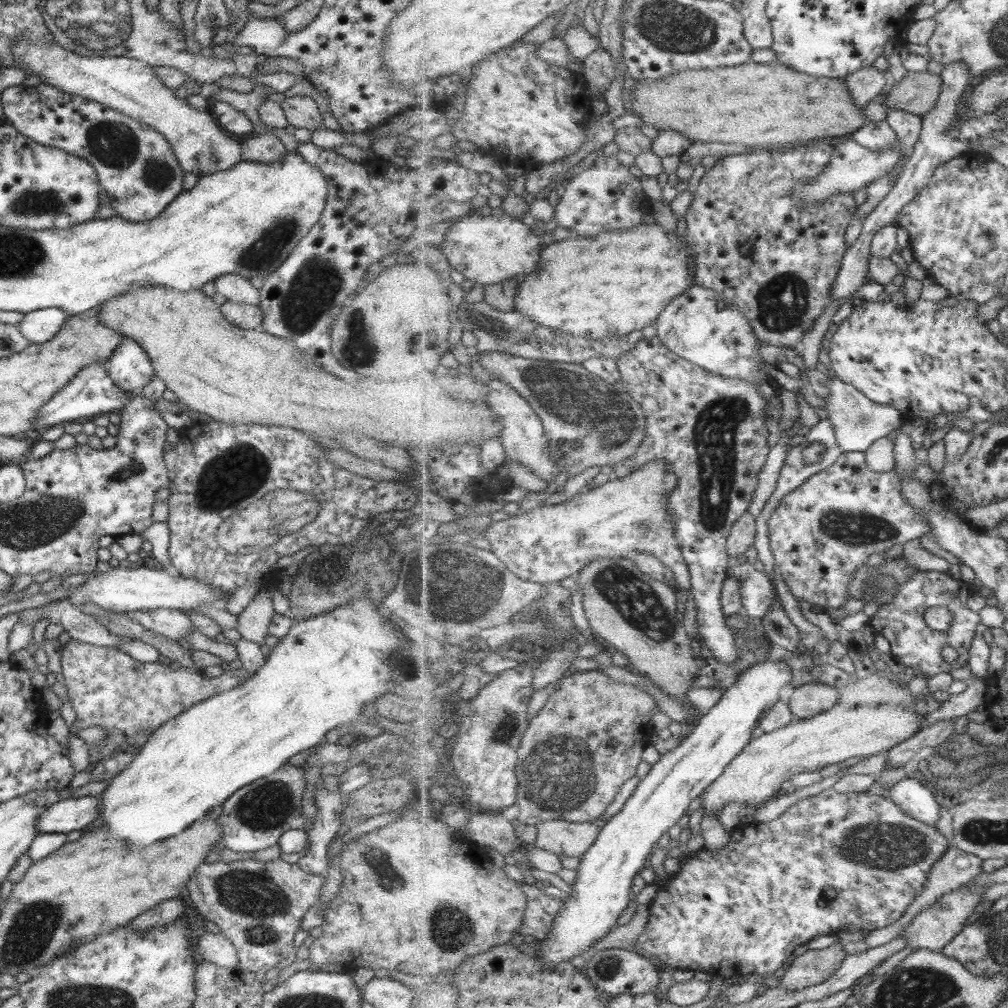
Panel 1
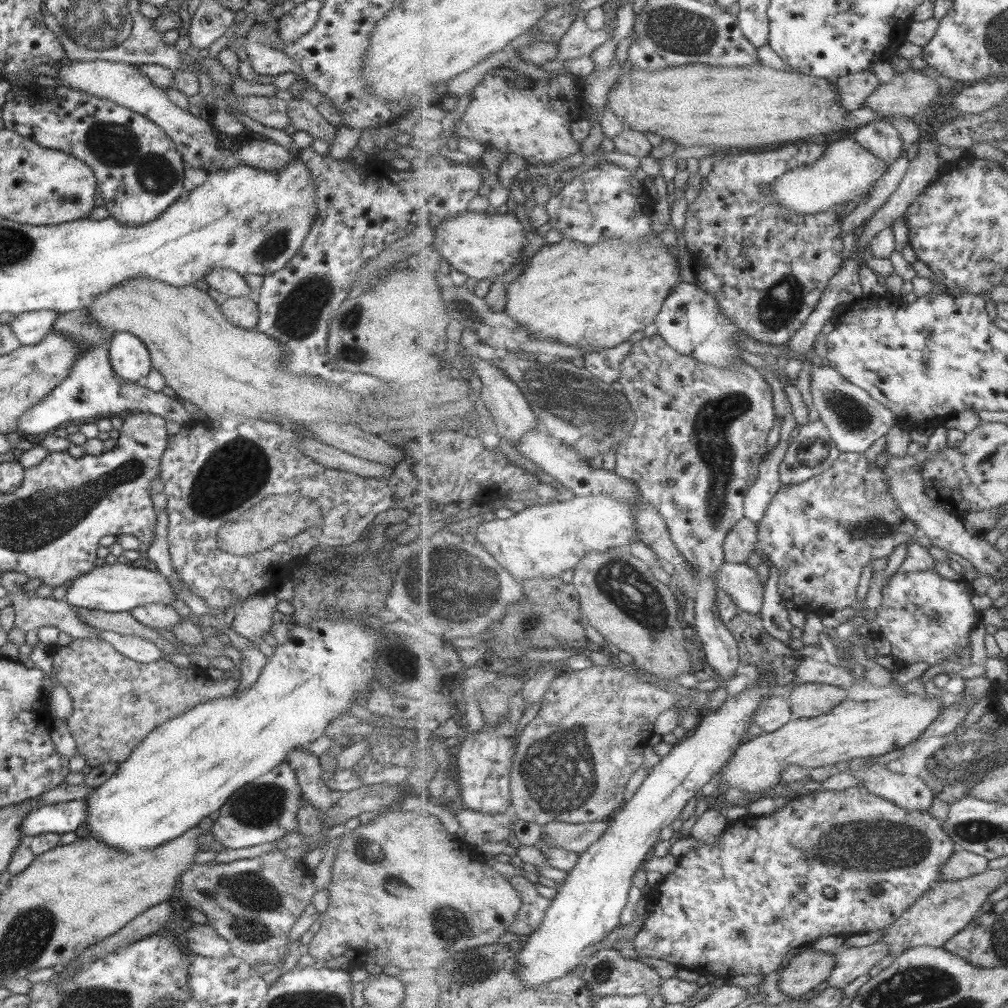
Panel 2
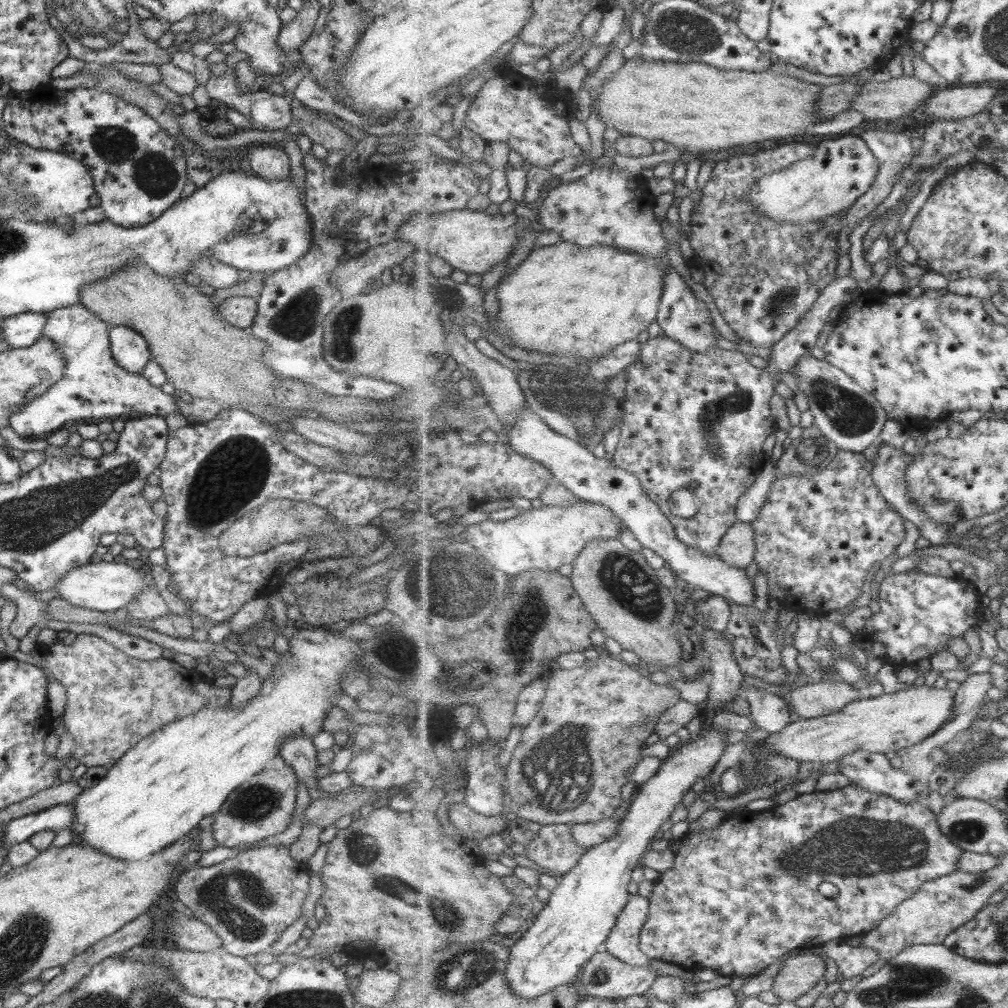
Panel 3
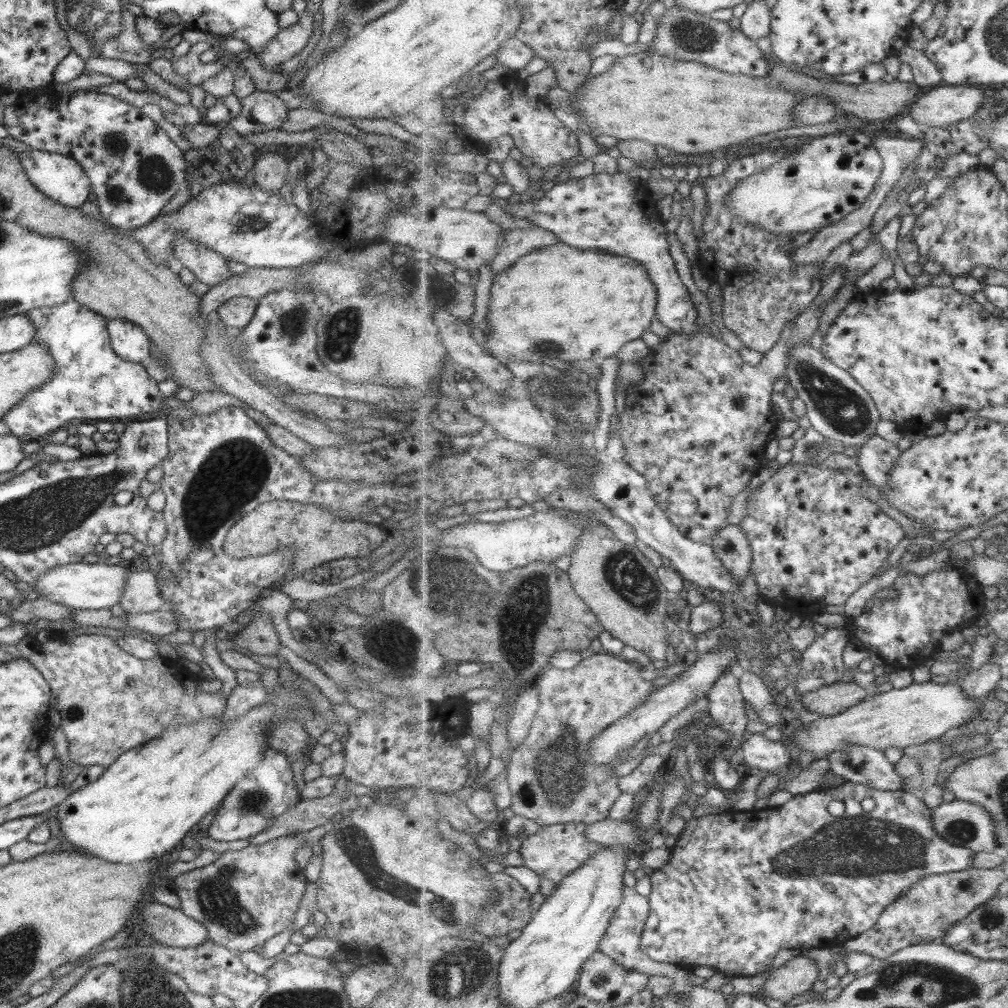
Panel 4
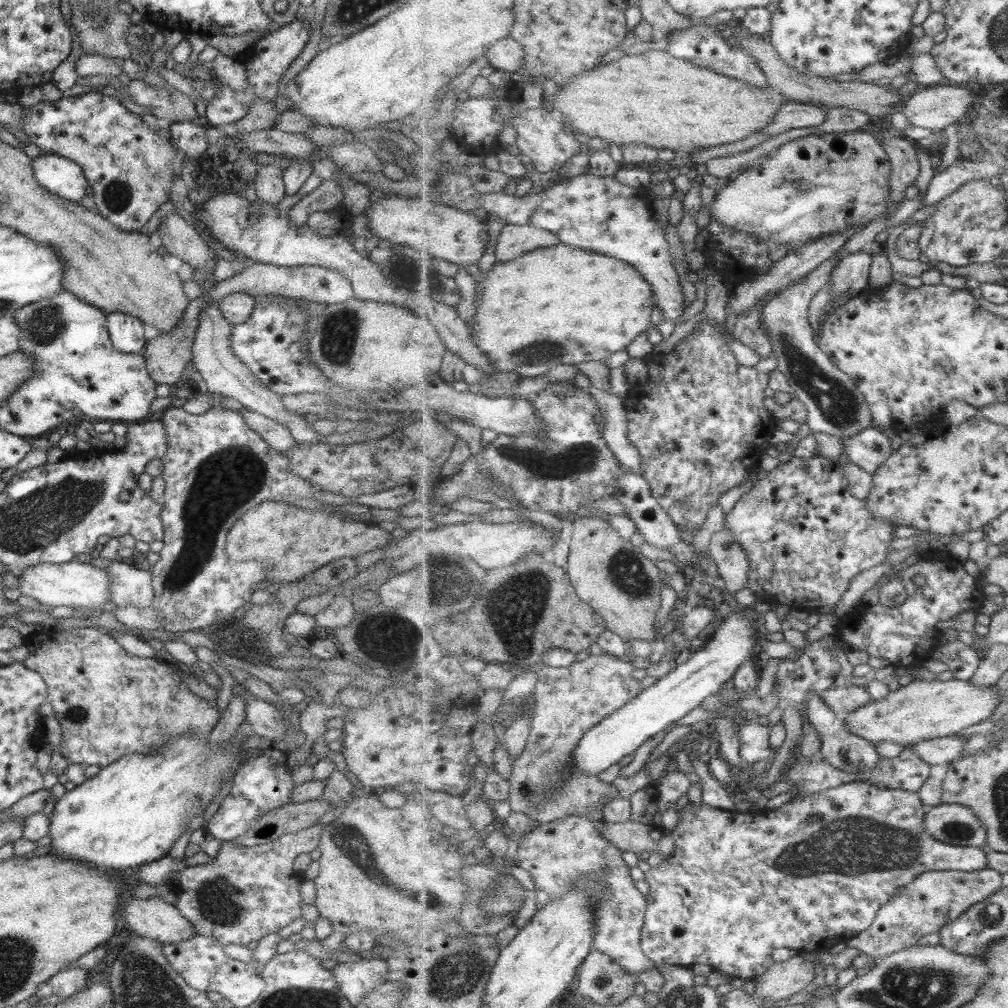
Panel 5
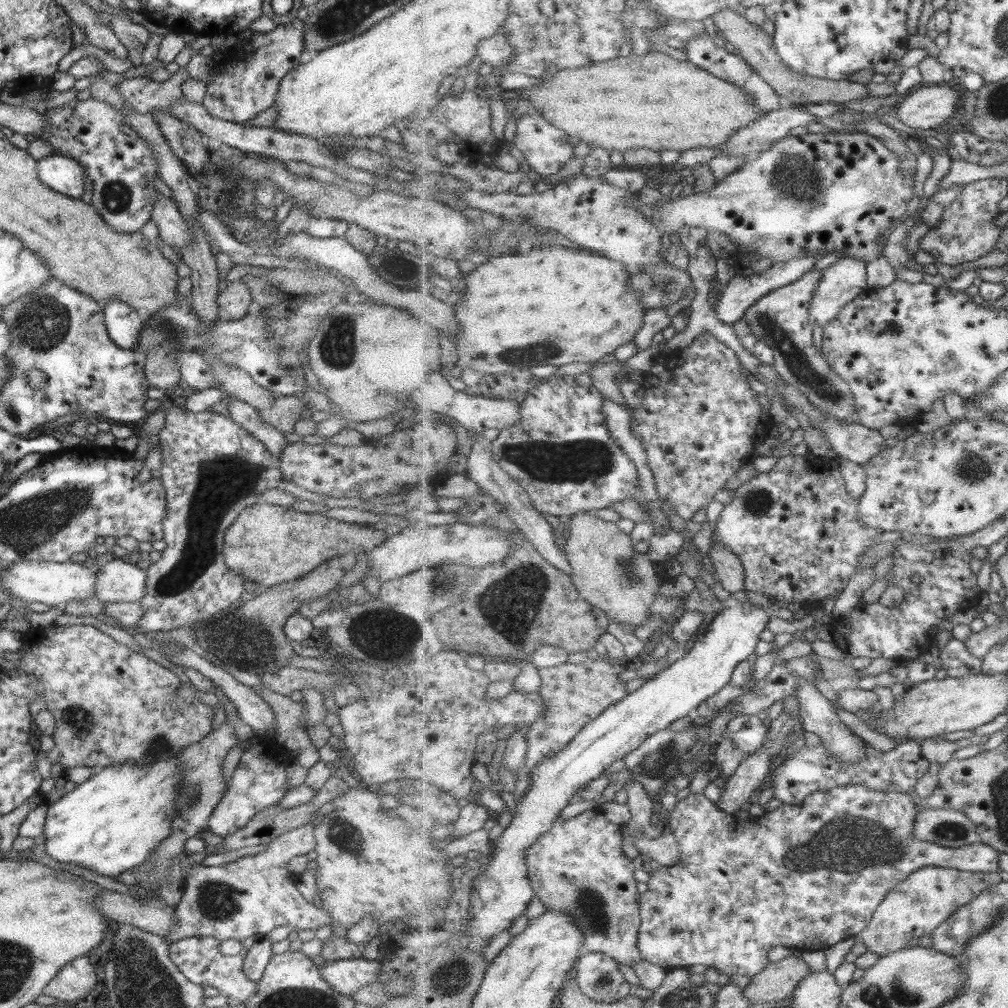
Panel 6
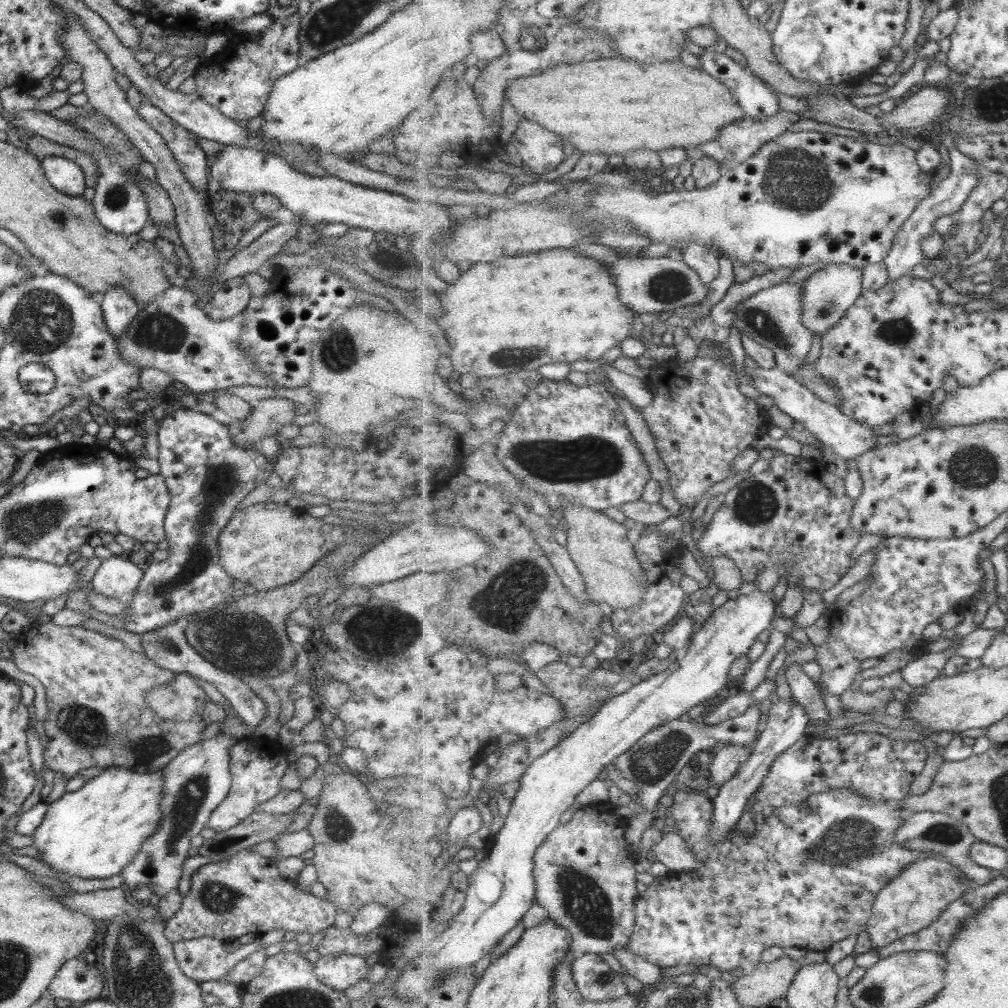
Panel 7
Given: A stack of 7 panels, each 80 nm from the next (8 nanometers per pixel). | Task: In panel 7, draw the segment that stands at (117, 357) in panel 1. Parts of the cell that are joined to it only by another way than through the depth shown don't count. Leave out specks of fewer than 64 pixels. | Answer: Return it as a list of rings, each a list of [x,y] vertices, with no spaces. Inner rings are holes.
[[[113,286],[97,299],[108,333],[113,338],[123,335],[129,322],[133,321],[133,317],[137,317],[137,303],[127,295],[125,289],[121,289],[121,286]]]

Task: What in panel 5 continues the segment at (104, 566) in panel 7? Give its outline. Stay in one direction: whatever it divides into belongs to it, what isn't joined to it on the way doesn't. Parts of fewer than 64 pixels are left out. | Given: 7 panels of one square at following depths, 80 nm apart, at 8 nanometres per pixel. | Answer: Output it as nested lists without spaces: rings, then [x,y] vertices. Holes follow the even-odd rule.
[[[117,559],[105,569],[110,578],[110,601],[116,607],[134,606],[147,608],[152,606],[153,591],[149,571],[137,570],[122,564]]]

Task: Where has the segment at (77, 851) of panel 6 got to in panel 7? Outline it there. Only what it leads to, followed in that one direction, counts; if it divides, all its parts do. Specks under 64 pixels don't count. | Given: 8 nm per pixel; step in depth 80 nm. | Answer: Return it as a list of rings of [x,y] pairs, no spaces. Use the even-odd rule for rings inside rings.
[[[106,767],[104,772],[101,772],[98,776],[87,780],[83,785],[78,786],[74,792],[64,792],[64,794],[55,802],[48,804],[47,811],[45,812],[42,824],[39,824],[39,827],[33,831],[31,835],[31,849],[35,848],[39,851],[39,861],[42,861],[46,866],[52,868],[54,871],[59,872],[59,875],[67,876],[79,876],[79,878],[109,878],[109,876],[115,876],[115,874],[120,874],[121,869],[130,863],[130,860],[133,860],[135,853],[141,847],[141,843],[145,839],[151,837],[155,831],[157,831],[157,825],[161,820],[161,812],[157,805],[161,803],[161,770],[157,772],[129,772],[125,768],[109,768]]]

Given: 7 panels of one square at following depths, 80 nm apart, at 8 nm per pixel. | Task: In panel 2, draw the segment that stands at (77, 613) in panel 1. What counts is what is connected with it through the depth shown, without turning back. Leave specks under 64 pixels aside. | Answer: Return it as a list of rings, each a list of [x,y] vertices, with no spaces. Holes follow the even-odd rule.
[[[7,594],[12,602],[15,620],[14,627],[27,633],[28,630],[43,626],[54,626],[60,632],[68,634],[72,640],[98,636],[98,632],[91,626],[81,622],[73,607],[64,599],[53,597],[29,598],[18,594]]]

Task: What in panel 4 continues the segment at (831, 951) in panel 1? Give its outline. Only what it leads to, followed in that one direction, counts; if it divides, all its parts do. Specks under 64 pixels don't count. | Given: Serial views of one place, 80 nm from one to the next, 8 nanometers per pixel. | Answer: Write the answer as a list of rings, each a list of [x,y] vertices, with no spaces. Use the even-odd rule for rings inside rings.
[[[797,955],[771,973],[764,984],[764,992],[770,998],[783,1003],[805,994],[819,978],[819,966],[813,958]]]

